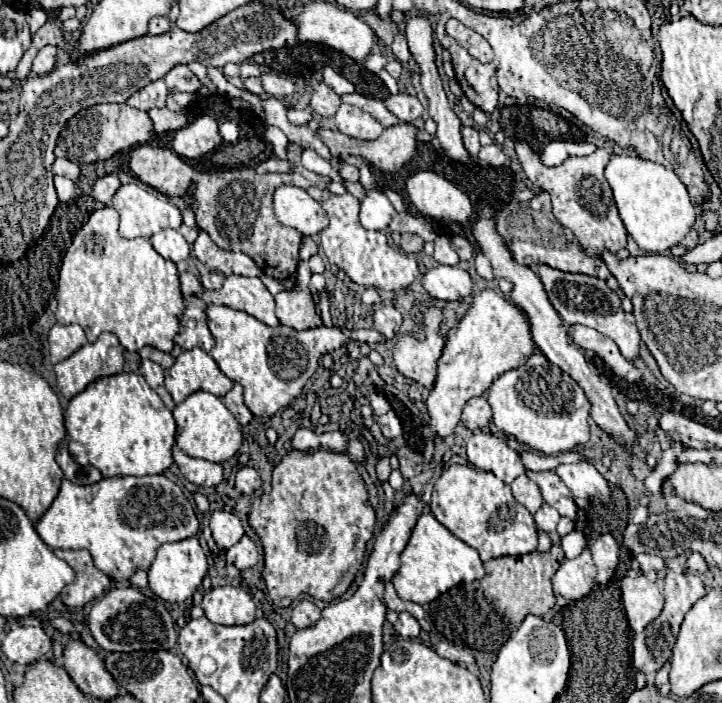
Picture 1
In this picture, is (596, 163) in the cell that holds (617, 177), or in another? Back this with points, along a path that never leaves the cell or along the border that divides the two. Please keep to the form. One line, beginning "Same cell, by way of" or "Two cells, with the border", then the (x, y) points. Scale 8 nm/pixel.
Two cells, with the border (611, 155), (604, 175), (612, 188), (620, 219), (624, 223), (627, 235)

